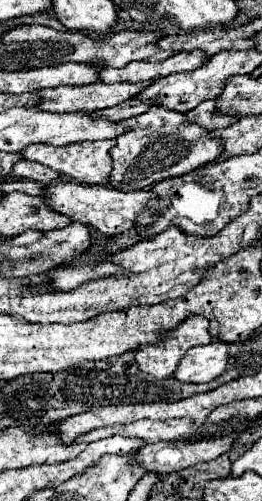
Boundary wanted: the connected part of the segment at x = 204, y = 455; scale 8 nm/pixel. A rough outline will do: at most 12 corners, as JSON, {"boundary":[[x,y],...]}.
{"boundary":[[236,435],[206,443],[152,443],[140,449],[146,471],[168,475],[212,461]]}

